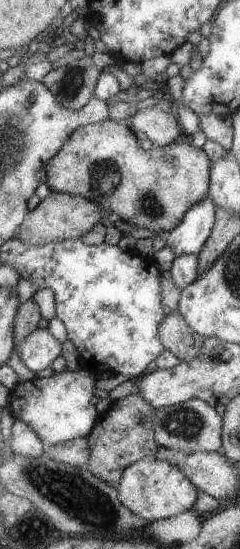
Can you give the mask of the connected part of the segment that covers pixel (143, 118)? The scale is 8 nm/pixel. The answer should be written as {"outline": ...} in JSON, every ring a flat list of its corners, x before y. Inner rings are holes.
{"outline":[[146,105,135,112,131,122,131,128,128,128,110,118,80,127,71,134,63,149,47,162,45,182,52,192,78,195,97,202,114,212,112,218,120,218,138,229,146,228,157,234,169,233,183,221,194,205,210,195,212,160,204,149,196,148,185,138,179,120,167,108],[141,137,147,137,159,147,144,150,140,146]]}

